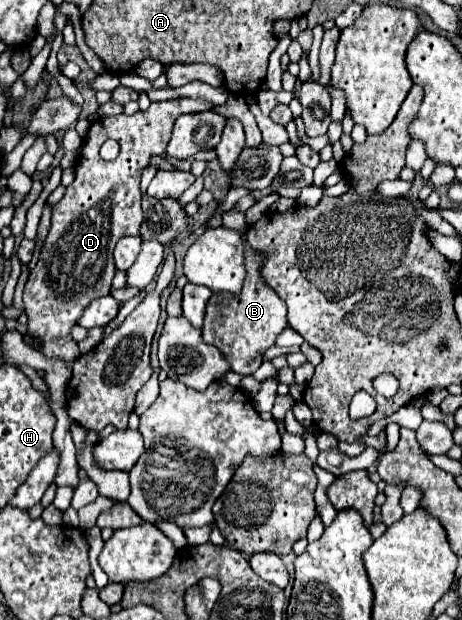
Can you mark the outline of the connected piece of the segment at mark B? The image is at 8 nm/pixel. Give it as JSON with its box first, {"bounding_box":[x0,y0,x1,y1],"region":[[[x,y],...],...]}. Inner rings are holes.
{"bounding_box":[202,240,288,376],"region":[[[244,240],[244,246],[246,246],[246,272],[248,274],[246,274],[242,292],[238,296],[228,294],[228,292],[212,294],[212,298],[208,300],[208,306],[206,306],[206,318],[204,318],[204,326],[202,326],[204,342],[216,346],[222,352],[222,356],[226,356],[226,360],[230,360],[230,370],[236,374],[242,374],[242,376],[254,374],[260,368],[260,364],[264,362],[264,352],[276,344],[276,336],[288,326],[286,324],[286,304],[282,304],[278,294],[274,294],[274,290],[270,290],[260,276],[260,262],[262,262],[260,254],[254,252],[246,244],[246,240]]]}

